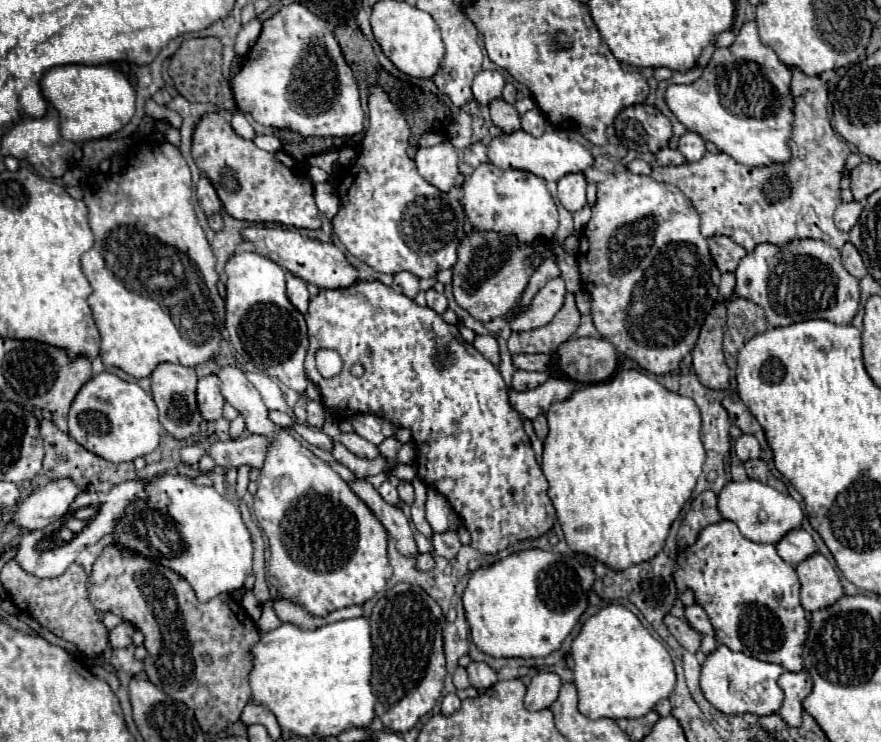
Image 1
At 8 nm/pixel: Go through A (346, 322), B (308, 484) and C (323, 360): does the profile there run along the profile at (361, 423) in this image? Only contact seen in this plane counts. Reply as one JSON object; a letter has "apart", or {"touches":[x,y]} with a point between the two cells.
{"A":{"touches":[374,415]},"B":"apart","C":"apart"}

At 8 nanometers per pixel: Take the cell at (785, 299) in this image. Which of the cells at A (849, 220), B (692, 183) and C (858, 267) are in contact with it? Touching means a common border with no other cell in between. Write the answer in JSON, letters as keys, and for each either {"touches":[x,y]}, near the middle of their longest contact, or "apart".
{"A":"apart","B":{"touches":[792,240]},"C":{"touches":[846,269]}}

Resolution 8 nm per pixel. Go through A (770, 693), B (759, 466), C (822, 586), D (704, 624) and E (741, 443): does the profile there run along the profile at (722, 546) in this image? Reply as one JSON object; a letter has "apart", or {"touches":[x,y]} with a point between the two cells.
{"A":{"touches":[752,656]},"B":"apart","C":{"touches":[800,590]},"D":{"touches":[707,616]},"E":"apart"}

